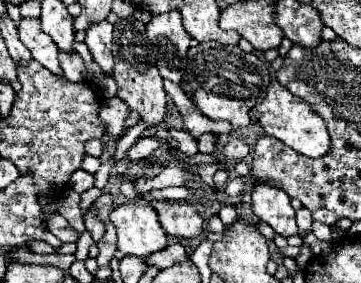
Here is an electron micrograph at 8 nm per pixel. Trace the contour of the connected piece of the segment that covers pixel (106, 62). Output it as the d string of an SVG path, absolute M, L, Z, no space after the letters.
M102 20L92 24L86 30L86 46L90 48L94 60L100 64L104 74L112 72L114 60L112 60L112 24Z

